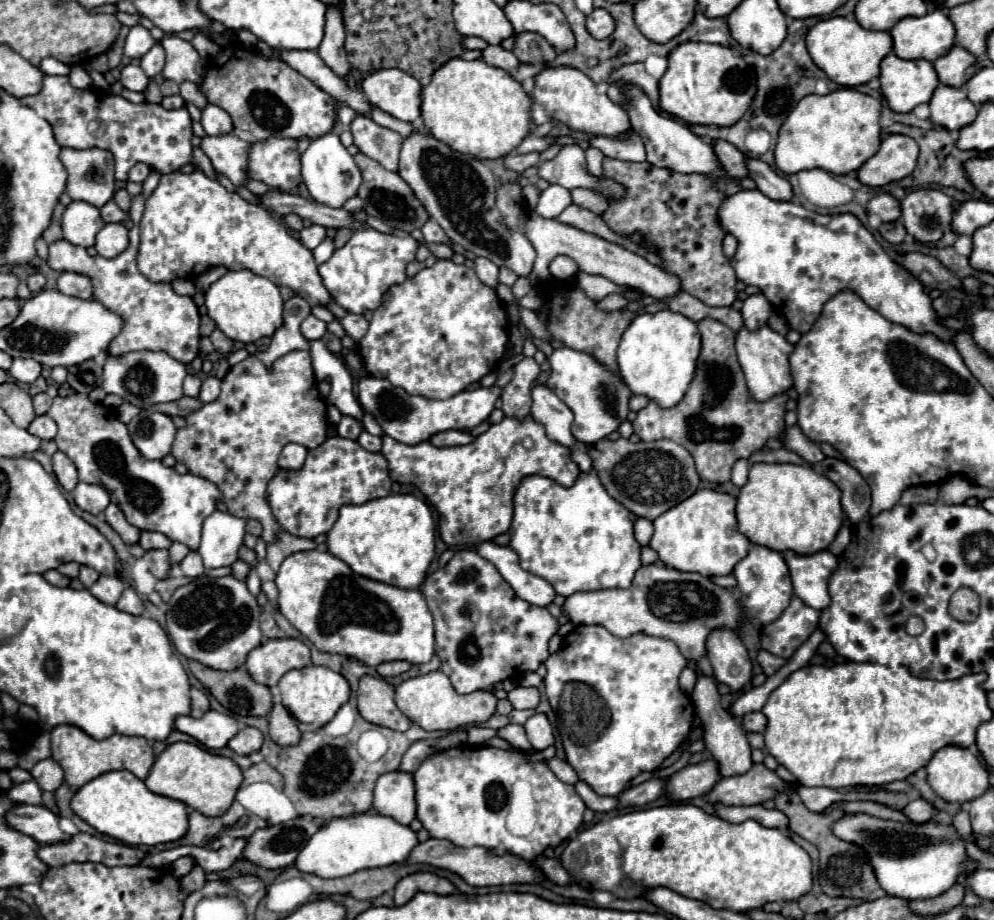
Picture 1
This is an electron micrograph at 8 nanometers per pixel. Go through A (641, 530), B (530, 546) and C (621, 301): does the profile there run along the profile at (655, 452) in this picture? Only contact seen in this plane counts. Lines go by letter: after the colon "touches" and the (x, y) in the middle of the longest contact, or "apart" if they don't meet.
A: touches (645, 518)
B: touches (608, 492)
C: apart

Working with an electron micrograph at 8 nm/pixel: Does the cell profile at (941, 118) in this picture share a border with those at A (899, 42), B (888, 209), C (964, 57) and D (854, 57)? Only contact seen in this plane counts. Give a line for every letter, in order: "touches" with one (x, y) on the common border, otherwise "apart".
A: apart
B: apart
C: touches (950, 86)
D: apart

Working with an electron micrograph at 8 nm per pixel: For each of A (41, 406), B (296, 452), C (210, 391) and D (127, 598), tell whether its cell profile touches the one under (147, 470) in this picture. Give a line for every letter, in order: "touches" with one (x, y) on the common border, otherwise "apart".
A: touches (50, 404)
B: apart
C: apart
D: apart

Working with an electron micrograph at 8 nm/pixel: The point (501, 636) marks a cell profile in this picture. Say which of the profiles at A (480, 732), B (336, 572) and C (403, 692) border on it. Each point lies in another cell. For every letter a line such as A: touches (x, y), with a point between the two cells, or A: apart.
A: apart
B: touches (433, 627)
C: touches (456, 690)

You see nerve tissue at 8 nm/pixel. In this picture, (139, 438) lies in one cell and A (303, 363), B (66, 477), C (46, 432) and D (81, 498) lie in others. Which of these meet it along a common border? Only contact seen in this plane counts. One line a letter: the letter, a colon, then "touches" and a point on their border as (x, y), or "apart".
A: touches (172, 440)
B: apart
C: apart
D: apart

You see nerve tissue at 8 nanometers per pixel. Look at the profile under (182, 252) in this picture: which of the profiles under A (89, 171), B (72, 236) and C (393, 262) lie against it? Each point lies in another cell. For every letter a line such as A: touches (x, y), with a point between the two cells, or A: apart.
A: apart
B: apart
C: touches (322, 282)

